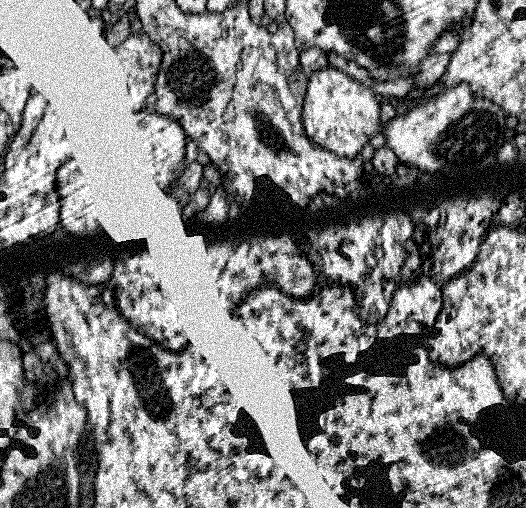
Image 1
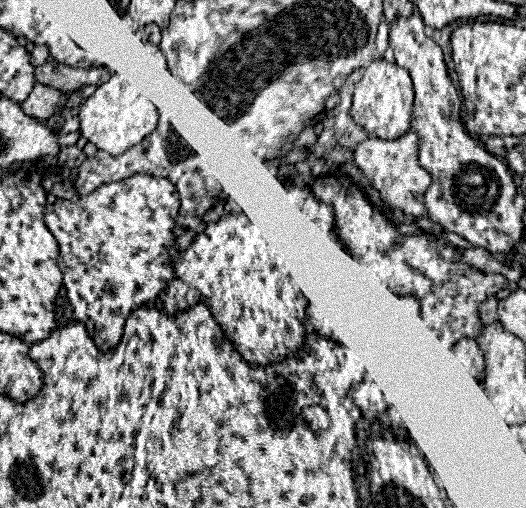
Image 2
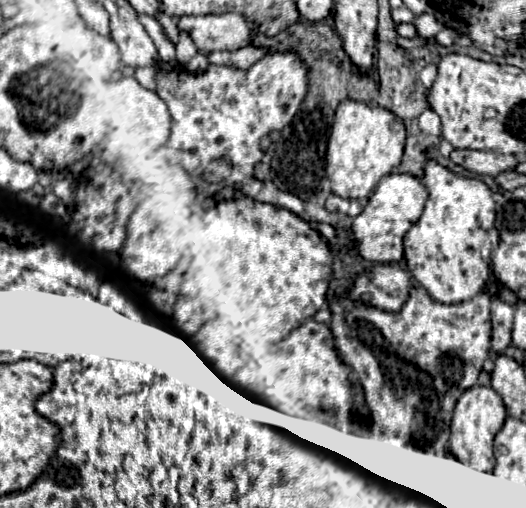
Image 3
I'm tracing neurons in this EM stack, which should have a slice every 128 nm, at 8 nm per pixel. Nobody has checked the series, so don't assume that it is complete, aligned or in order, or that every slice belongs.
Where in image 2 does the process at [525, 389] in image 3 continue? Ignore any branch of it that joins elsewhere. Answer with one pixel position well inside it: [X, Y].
[518, 314]

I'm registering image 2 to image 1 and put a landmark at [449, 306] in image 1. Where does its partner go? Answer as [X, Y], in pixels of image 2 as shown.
[22, 353]

